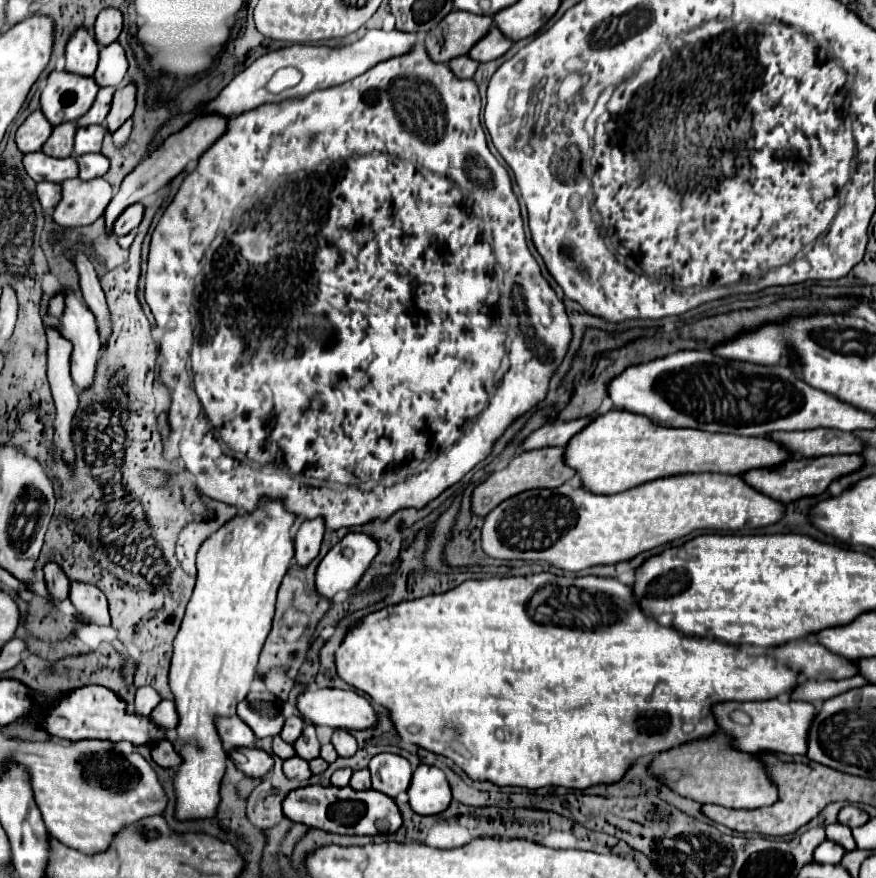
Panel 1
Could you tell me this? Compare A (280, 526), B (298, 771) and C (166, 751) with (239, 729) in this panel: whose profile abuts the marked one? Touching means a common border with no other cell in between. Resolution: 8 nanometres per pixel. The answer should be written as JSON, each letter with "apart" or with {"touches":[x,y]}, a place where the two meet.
{"A":{"touches":[218,731]},"B":"apart","C":"apart"}

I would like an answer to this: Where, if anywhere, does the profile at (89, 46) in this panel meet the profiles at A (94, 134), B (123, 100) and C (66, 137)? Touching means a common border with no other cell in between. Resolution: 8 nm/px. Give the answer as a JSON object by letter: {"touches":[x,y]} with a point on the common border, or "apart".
{"A":"apart","B":"apart","C":"apart"}

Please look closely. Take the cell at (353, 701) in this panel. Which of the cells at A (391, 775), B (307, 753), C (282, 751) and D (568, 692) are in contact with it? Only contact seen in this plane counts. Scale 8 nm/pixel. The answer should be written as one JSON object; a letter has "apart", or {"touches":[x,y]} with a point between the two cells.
{"A":"apart","B":{"touches":[312,724]},"C":"apart","D":{"touches":[367,697]}}

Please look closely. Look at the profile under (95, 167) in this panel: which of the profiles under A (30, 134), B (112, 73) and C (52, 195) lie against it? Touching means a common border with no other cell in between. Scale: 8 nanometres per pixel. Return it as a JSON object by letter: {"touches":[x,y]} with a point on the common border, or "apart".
{"A":"apart","B":"apart","C":"apart"}

